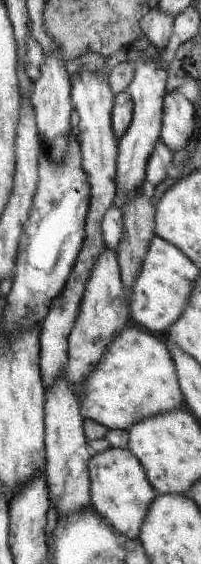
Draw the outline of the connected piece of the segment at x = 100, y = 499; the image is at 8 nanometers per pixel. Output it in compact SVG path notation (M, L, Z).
M107 448L87 460L90 478L90 502L93 509L105 521L128 538L139 538L140 528L148 514L148 508L157 493L146 480L140 462L124 448Z

